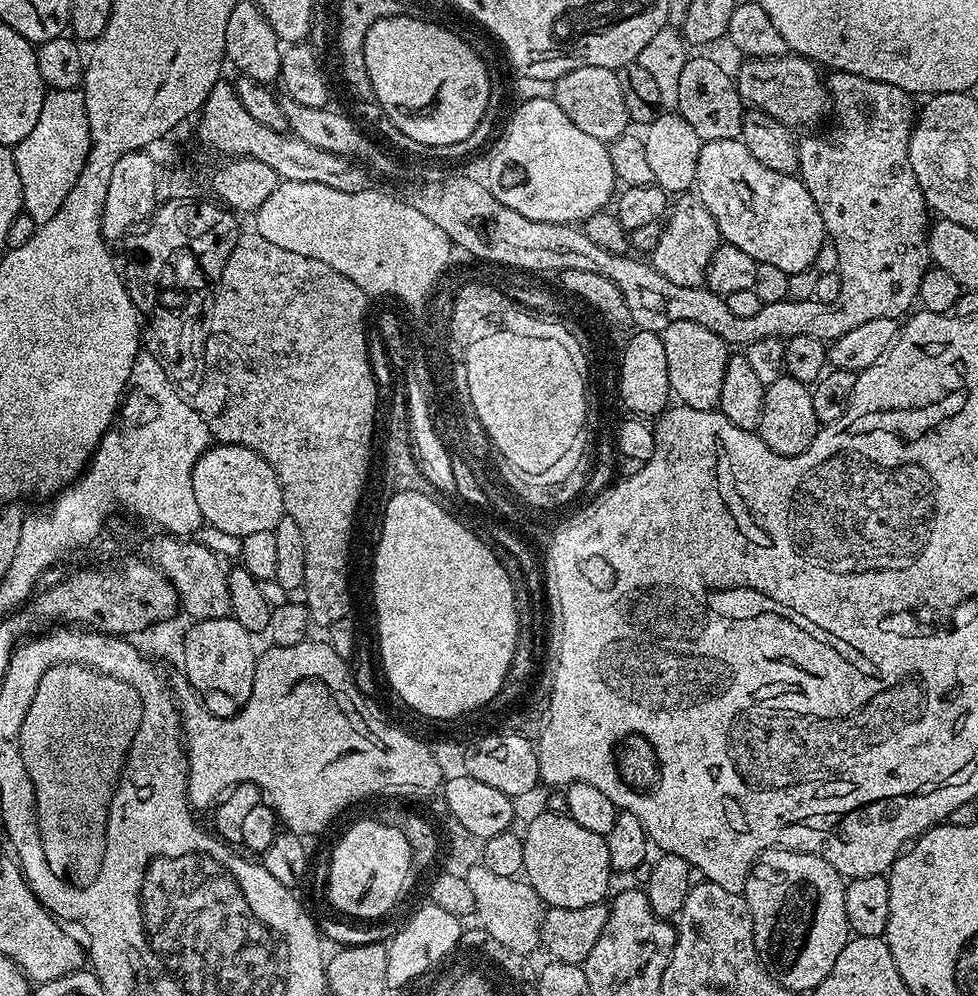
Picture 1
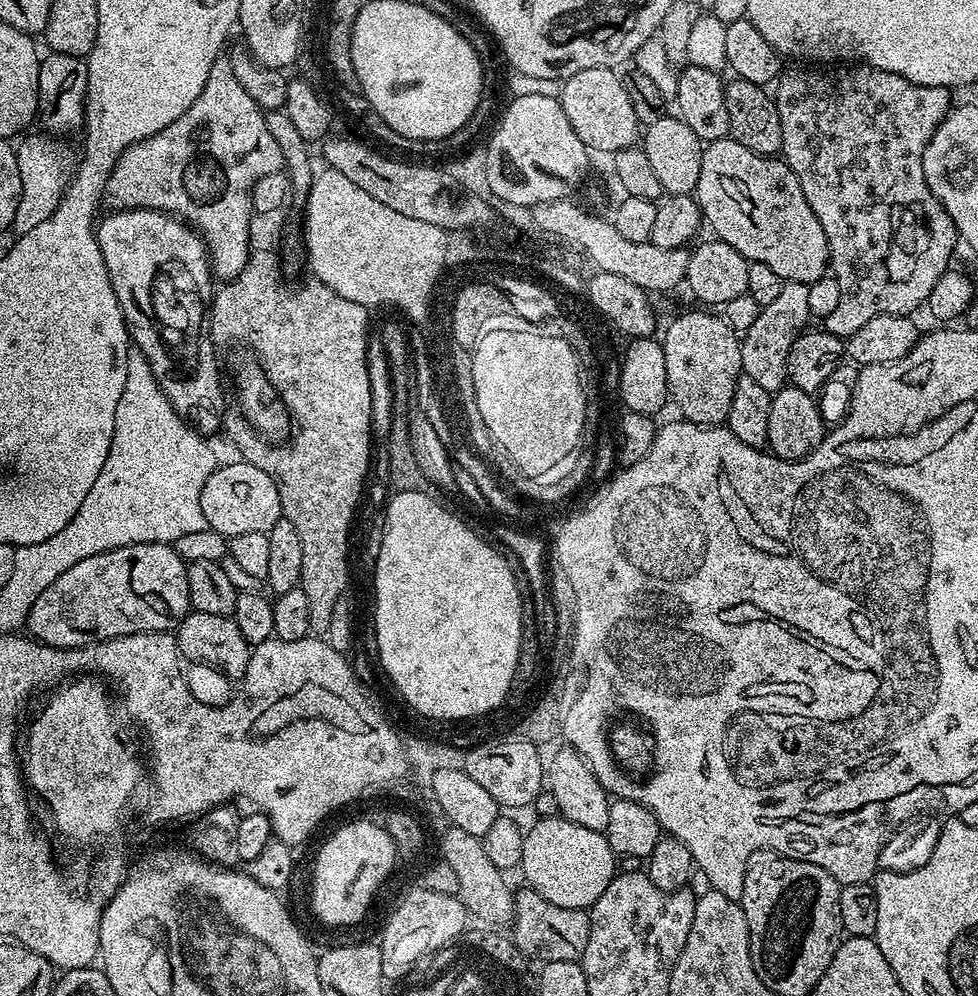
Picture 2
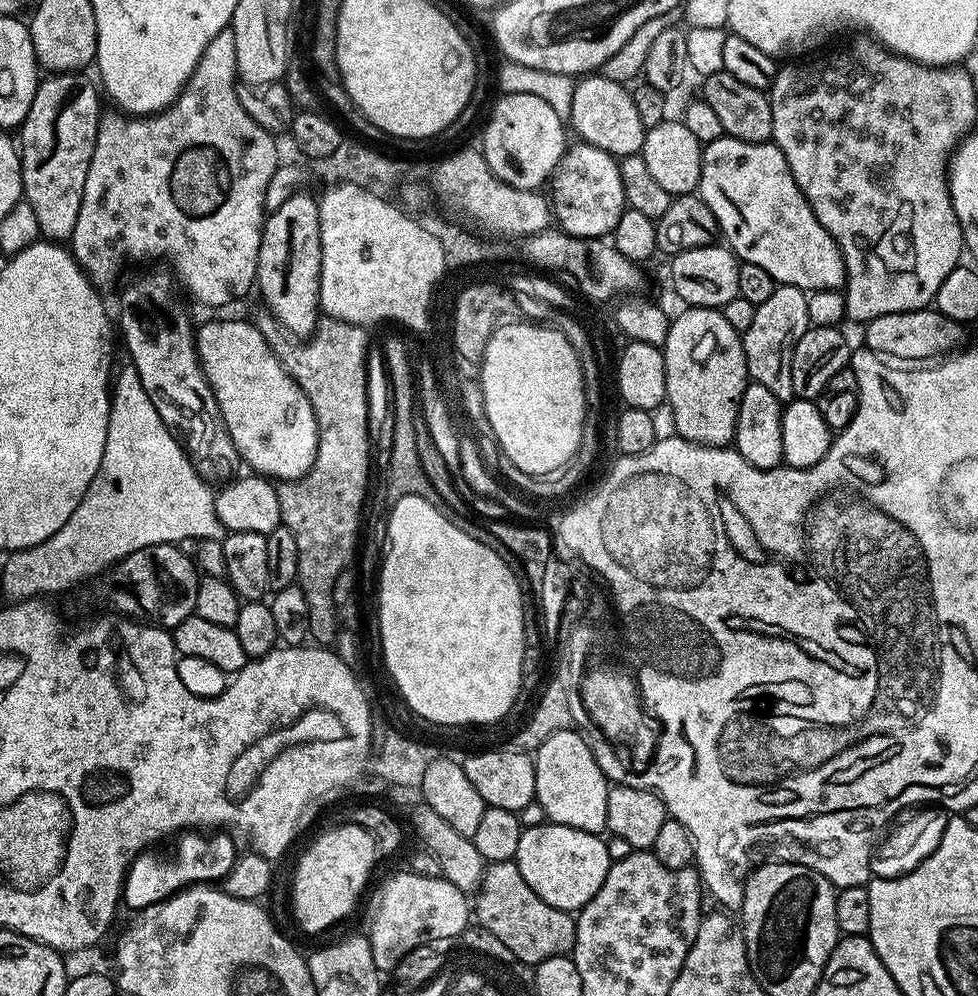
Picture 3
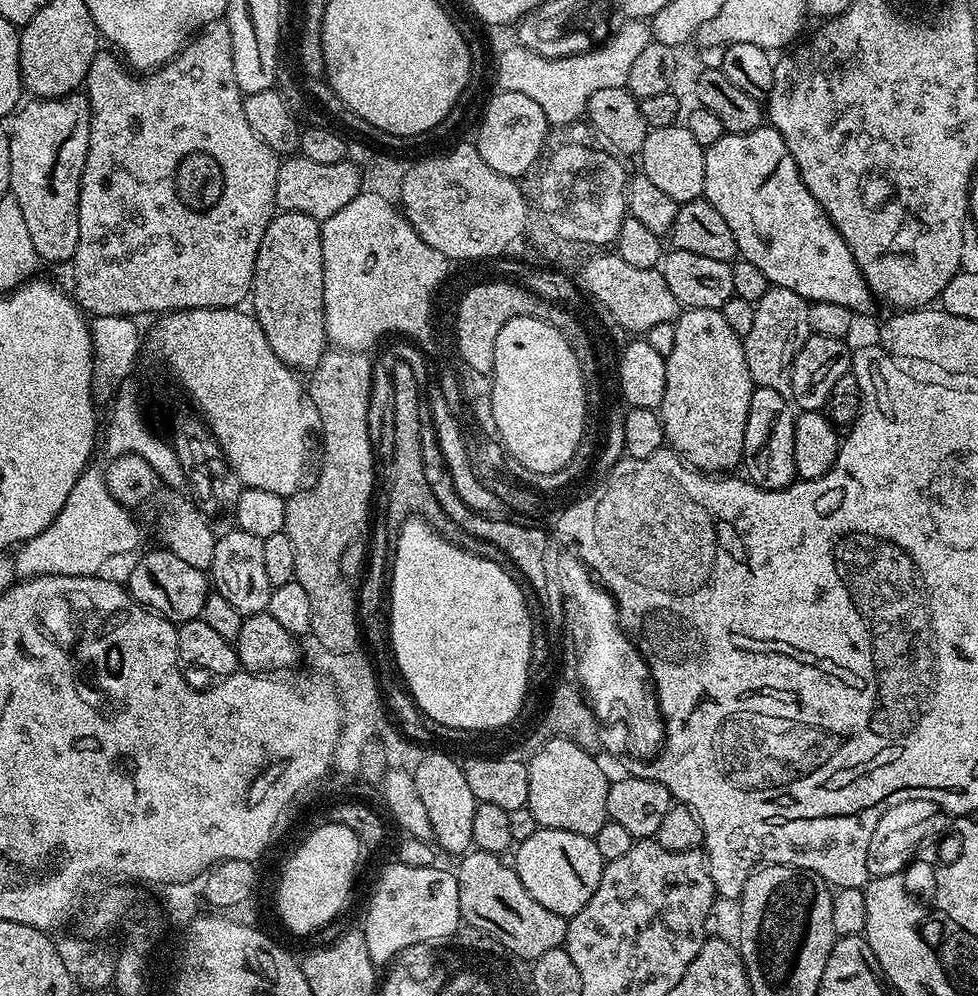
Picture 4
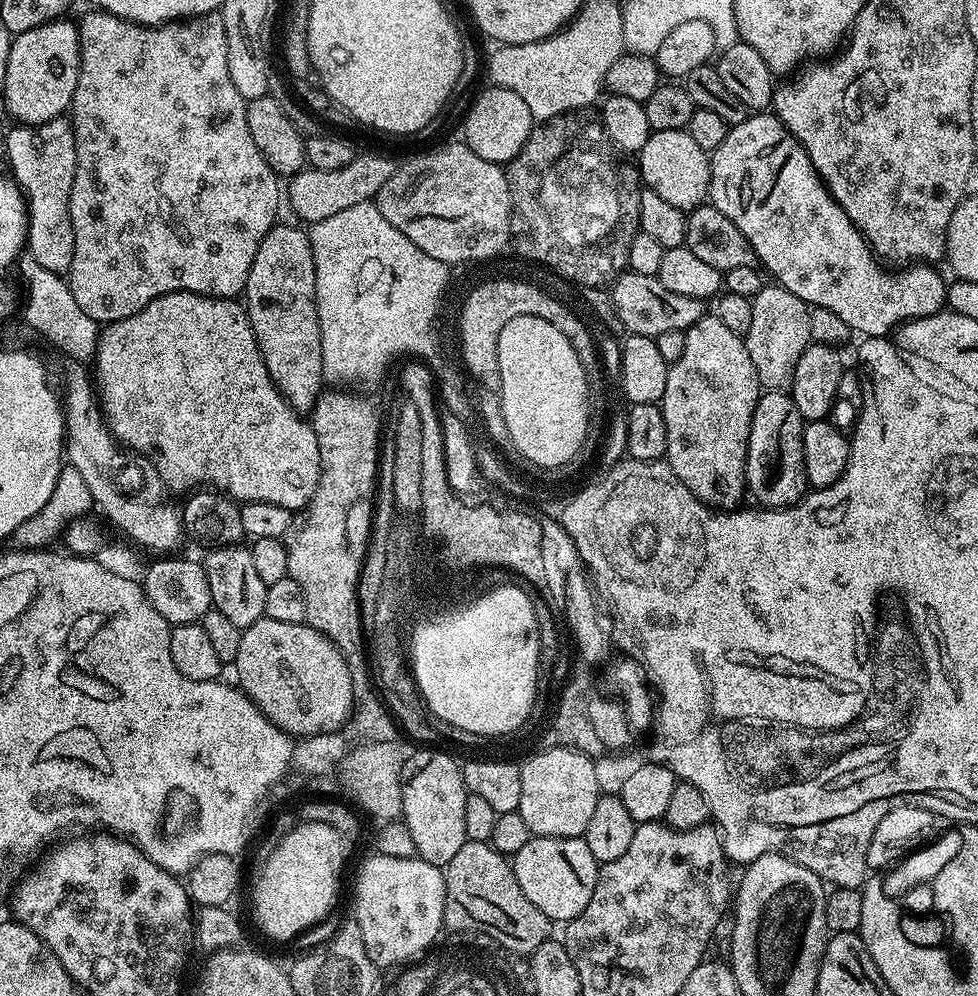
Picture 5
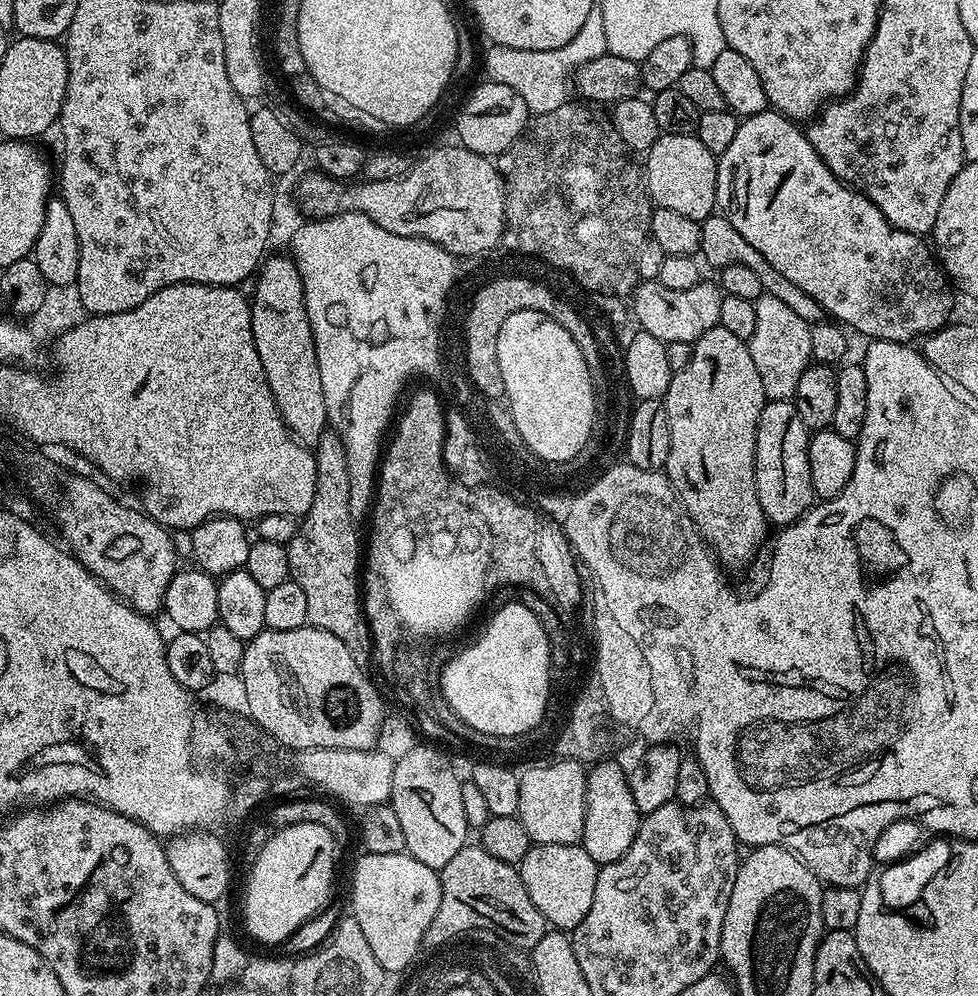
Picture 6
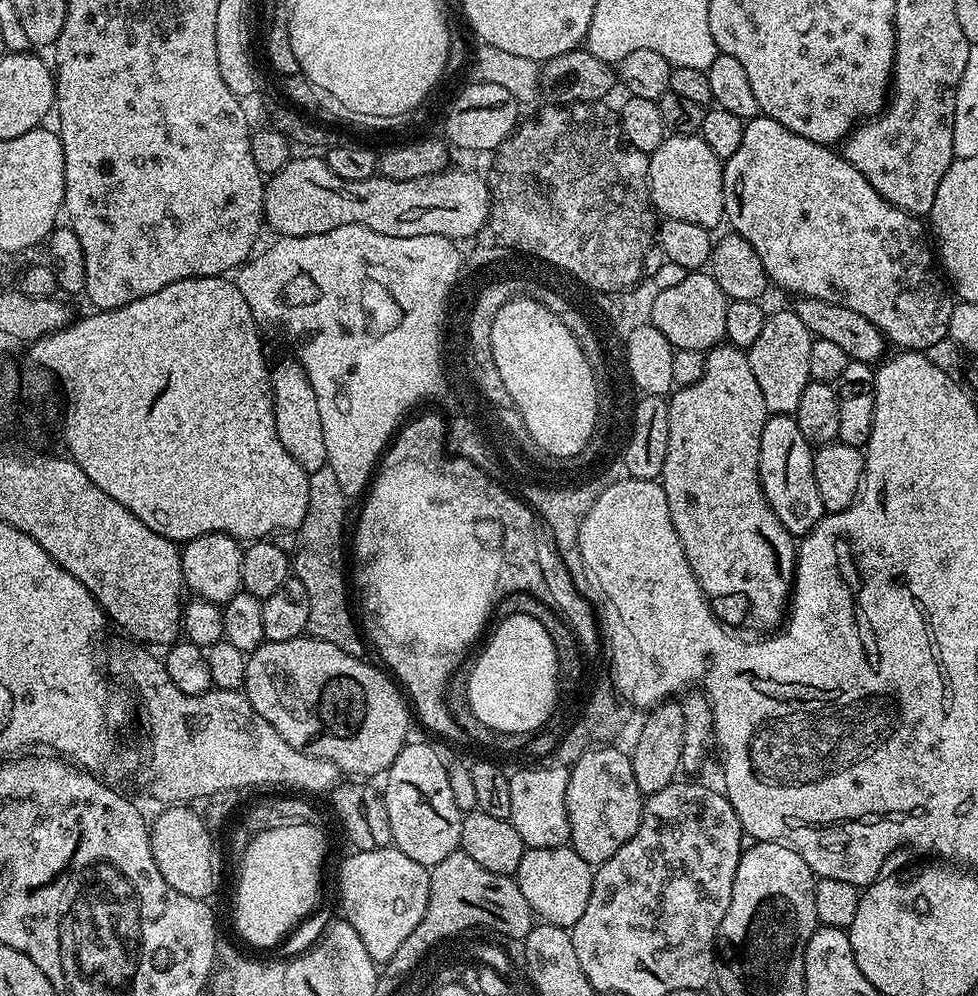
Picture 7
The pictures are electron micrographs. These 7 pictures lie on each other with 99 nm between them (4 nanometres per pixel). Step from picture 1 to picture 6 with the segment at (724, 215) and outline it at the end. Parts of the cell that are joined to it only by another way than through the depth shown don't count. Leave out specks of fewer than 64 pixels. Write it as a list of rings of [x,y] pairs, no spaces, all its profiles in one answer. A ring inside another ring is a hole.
[[[765,110],[740,120],[738,134],[734,134],[734,142],[730,142],[730,150],[721,154],[716,162],[716,203],[719,211],[728,217],[734,230],[738,230],[738,234],[742,234],[742,238],[746,238],[746,242],[750,242],[750,246],[754,246],[754,250],[758,250],[758,254],[762,254],[762,258],[766,258],[766,262],[770,262],[770,266],[774,266],[774,270],[778,270],[778,274],[786,274],[786,278],[790,278],[790,282],[794,282],[794,286],[798,286],[798,290],[806,290],[806,294],[810,294],[810,298],[814,298],[814,302],[821,304],[825,313],[833,321],[847,326],[853,333],[855,333],[854,331],[861,332],[862,335],[868,336],[867,338],[872,340],[889,340],[906,344],[931,336],[933,332],[937,332],[939,328],[943,328],[953,319],[952,294],[954,295],[954,288],[948,276],[945,275],[940,261],[934,255],[933,249],[928,244],[927,248],[923,244],[925,241],[913,232],[895,228],[882,214],[882,210],[878,210],[878,206],[874,206],[874,202],[867,200],[855,188],[843,184],[828,169],[826,162],[822,162],[822,158],[816,153],[814,146],[802,131],[801,125],[789,120],[780,112]]]

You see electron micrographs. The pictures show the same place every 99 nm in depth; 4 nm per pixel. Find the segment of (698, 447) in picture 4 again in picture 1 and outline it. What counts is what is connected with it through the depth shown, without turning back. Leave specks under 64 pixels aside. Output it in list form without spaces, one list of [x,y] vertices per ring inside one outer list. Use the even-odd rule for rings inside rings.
[[[670,322],[662,334],[666,346],[666,370],[670,370],[672,396],[683,407],[694,410],[715,409],[722,394],[722,374],[726,374],[726,362],[730,346],[718,334],[698,326],[698,322]]]

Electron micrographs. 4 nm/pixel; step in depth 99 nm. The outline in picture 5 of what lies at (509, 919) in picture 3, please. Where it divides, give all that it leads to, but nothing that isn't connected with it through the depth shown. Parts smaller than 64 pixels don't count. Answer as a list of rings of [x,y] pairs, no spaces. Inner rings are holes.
[[[465,840],[462,850],[450,858],[443,869],[444,882],[450,882],[450,892],[456,900],[460,900],[468,910],[480,910],[480,898],[488,900],[490,910],[500,912],[498,916],[508,916],[516,920],[516,926],[528,926],[528,934],[550,934],[554,924],[522,894],[522,886],[518,886],[518,878],[514,878],[514,870],[506,856],[492,847],[488,842]]]

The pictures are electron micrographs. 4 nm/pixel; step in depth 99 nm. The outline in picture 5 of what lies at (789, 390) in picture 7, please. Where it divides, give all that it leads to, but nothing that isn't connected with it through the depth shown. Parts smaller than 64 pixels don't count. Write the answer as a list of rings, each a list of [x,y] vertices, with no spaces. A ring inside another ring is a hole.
[[[775,282],[765,286],[751,301],[750,330],[743,337],[750,362],[754,362],[754,370],[758,370],[761,389],[791,389],[794,366],[798,366],[798,358],[802,358],[808,345],[813,343],[810,334],[810,306],[798,298],[798,294],[790,294],[790,290],[781,288]]]

